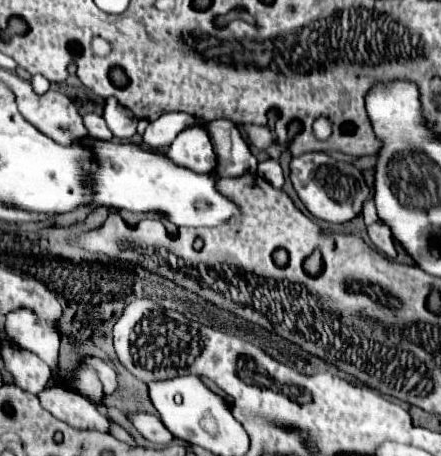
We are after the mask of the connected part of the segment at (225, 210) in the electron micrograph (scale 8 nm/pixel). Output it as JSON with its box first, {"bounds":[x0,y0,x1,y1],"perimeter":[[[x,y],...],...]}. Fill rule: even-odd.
{"bounds":[79,137,239,227],"perimeter":[[[93,137],[79,139],[79,143],[97,149],[103,165],[97,165],[93,175],[95,183],[95,205],[107,205],[115,209],[127,209],[131,213],[161,213],[169,223],[177,227],[217,227],[239,215],[239,207],[231,203],[225,195],[213,189],[215,181],[221,177],[215,175],[197,175],[187,169],[179,169],[165,159],[165,155],[155,151],[145,151],[133,143],[109,143]],[[189,199],[199,199],[193,203]]]}

